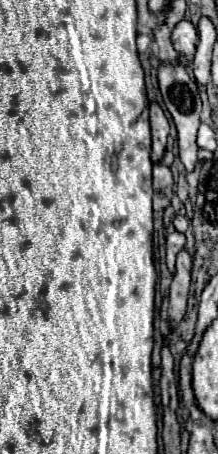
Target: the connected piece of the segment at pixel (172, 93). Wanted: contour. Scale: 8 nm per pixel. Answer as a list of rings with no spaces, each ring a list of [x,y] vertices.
[[[165,65],[159,67],[159,89],[163,95],[163,103],[169,109],[175,127],[177,127],[177,145],[179,145],[179,159],[185,165],[185,171],[193,171],[197,165],[197,129],[199,129],[199,115],[201,115],[201,97],[199,97],[199,87],[197,83],[187,75],[183,65]]]

